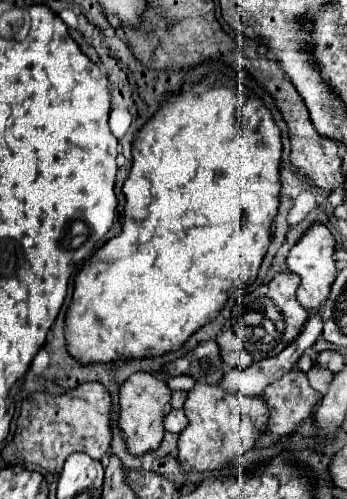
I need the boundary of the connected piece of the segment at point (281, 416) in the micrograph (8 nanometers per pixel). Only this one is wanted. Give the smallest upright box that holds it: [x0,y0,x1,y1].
[262,369,322,441]

